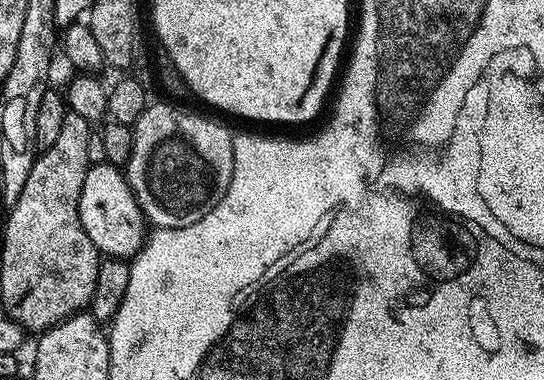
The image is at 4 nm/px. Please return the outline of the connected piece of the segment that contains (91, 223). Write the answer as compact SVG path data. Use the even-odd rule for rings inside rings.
M107 162L93 163L86 174L86 182L82 182L82 194L80 195L80 221L90 234L90 242L100 253L108 258L132 258L144 247L146 243L146 221L144 212L140 208L140 203L136 201L136 196L132 188L128 185L127 175L117 165Z

